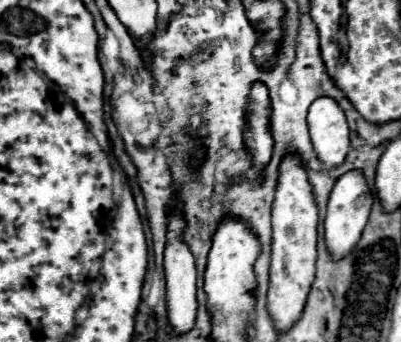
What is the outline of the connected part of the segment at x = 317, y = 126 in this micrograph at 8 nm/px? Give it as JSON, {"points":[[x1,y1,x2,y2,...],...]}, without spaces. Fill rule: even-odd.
{"points":[[319,97,309,107,309,133,319,161,325,165,341,165,351,149,349,125,343,109,331,97]]}

